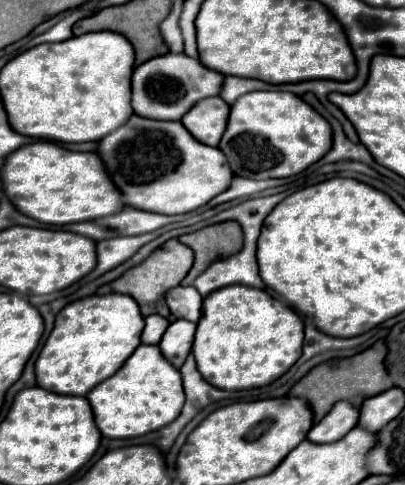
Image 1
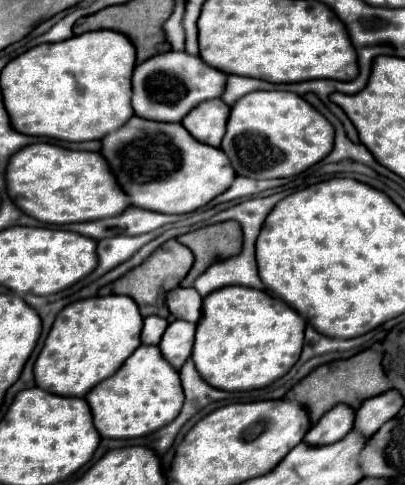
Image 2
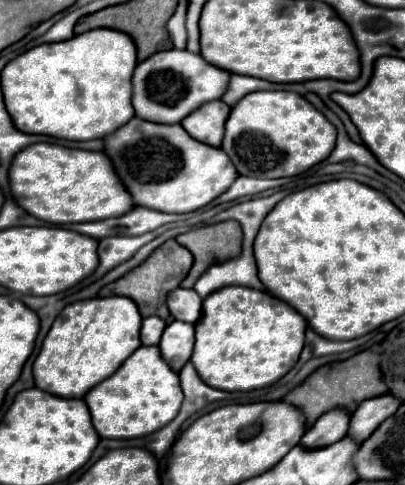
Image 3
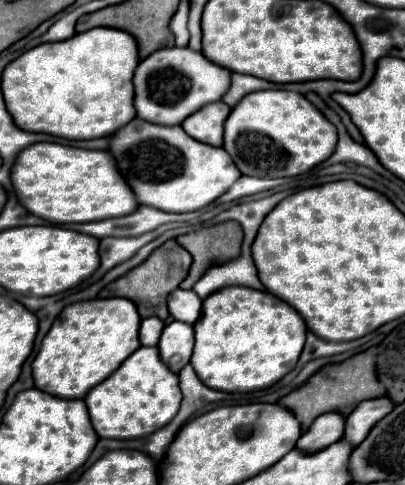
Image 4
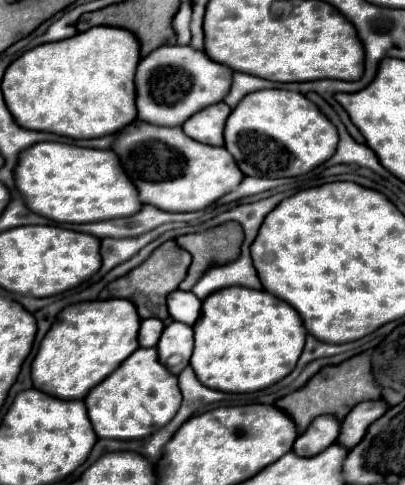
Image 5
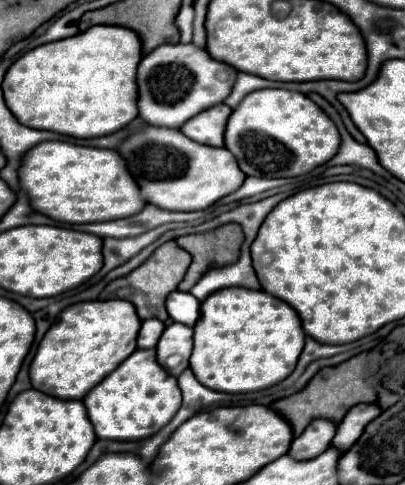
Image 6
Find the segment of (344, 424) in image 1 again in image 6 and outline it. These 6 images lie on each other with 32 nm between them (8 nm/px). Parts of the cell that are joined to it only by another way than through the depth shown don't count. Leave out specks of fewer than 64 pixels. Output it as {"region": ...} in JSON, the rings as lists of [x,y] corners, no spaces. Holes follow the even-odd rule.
{"region":[[[314,420],[308,424],[308,428],[292,440],[288,456],[296,460],[312,460],[320,456],[324,450],[328,450],[328,440],[332,440],[336,430],[336,424],[328,420]]]}

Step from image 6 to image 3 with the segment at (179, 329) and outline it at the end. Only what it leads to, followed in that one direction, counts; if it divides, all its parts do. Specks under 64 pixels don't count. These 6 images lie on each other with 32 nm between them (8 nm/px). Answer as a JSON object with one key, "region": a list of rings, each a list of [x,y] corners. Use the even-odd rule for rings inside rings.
{"region":[[[174,320],[166,326],[162,340],[158,344],[162,358],[172,366],[172,370],[180,370],[192,356],[194,348],[194,326]]]}

